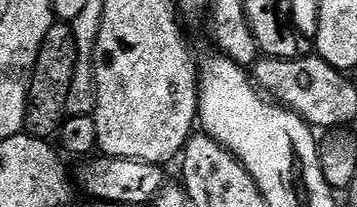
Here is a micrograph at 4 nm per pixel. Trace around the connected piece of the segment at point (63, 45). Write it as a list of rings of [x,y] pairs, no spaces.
[[[54,21],[53,26],[47,32],[43,40],[43,48],[39,48],[37,63],[33,69],[33,78],[29,81],[29,99],[25,101],[25,130],[32,134],[34,138],[52,139],[60,131],[62,122],[67,115],[67,92],[71,92],[73,77],[77,71],[77,45],[73,35],[72,25],[68,22]]]

